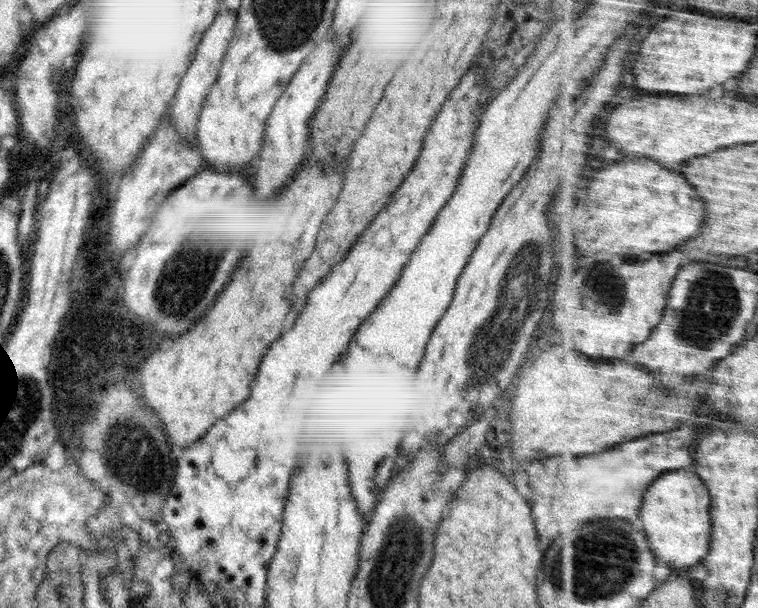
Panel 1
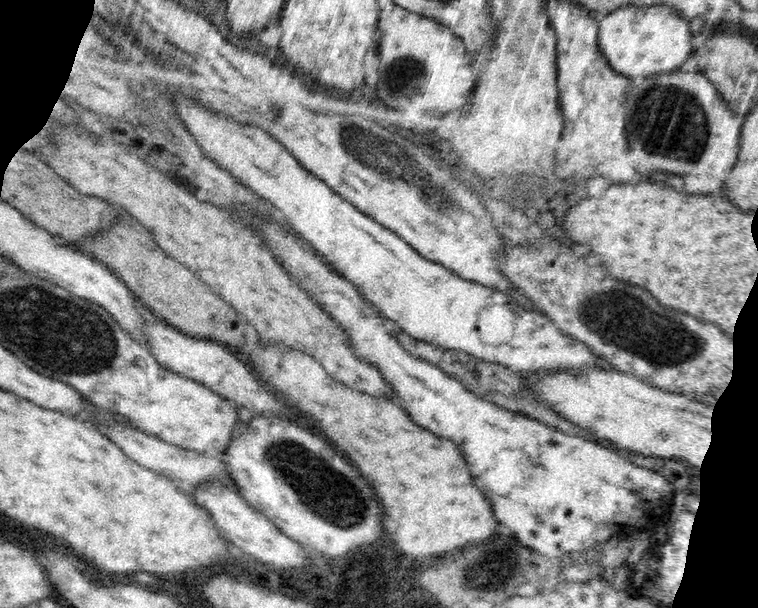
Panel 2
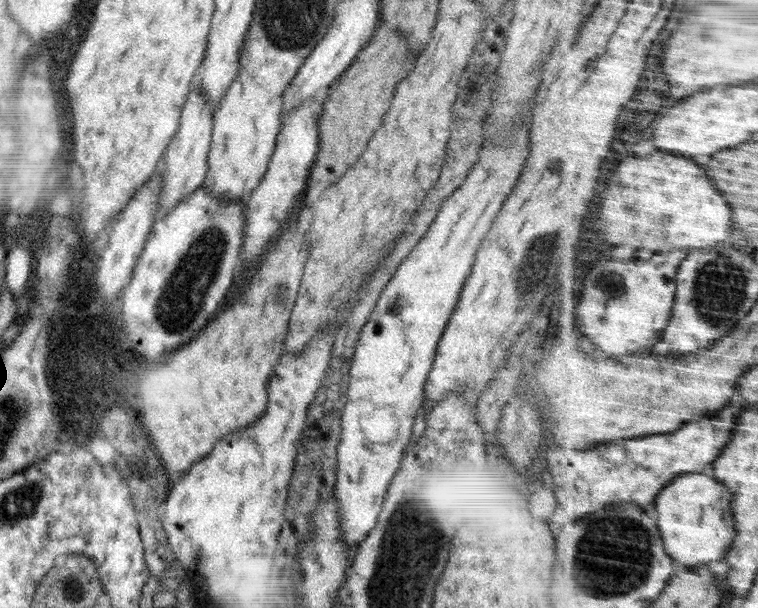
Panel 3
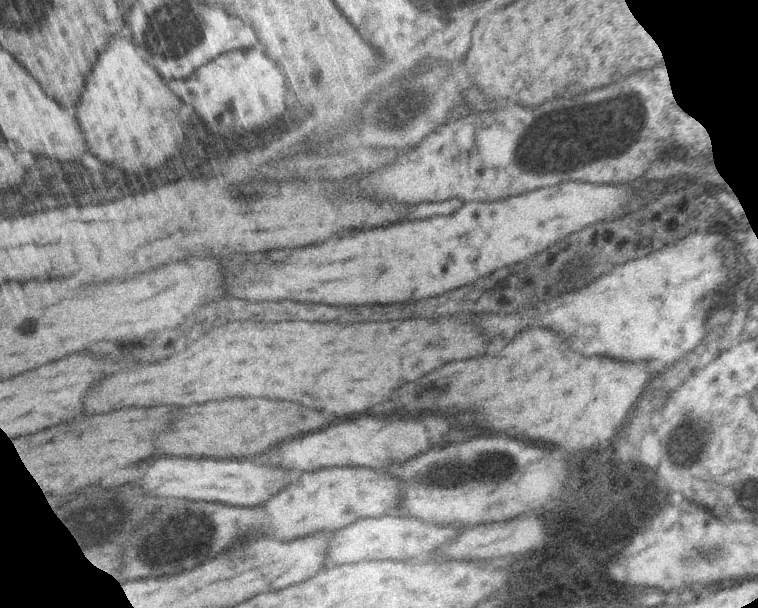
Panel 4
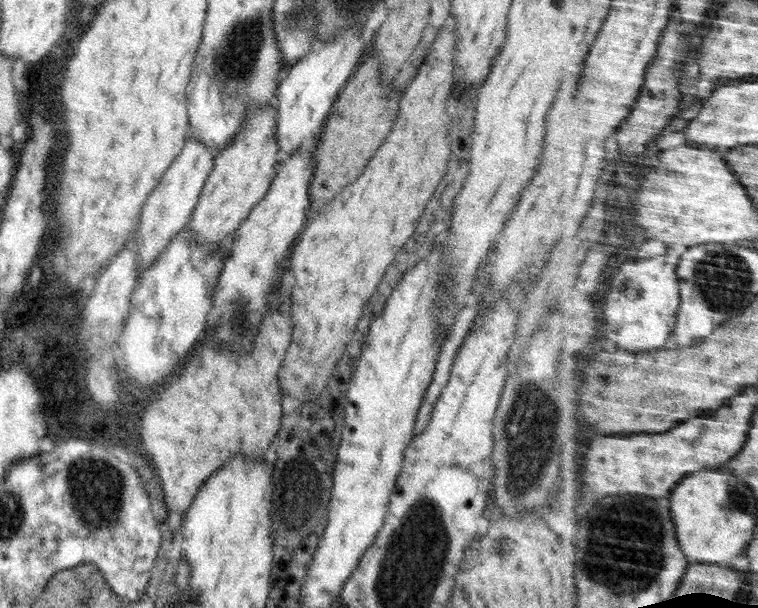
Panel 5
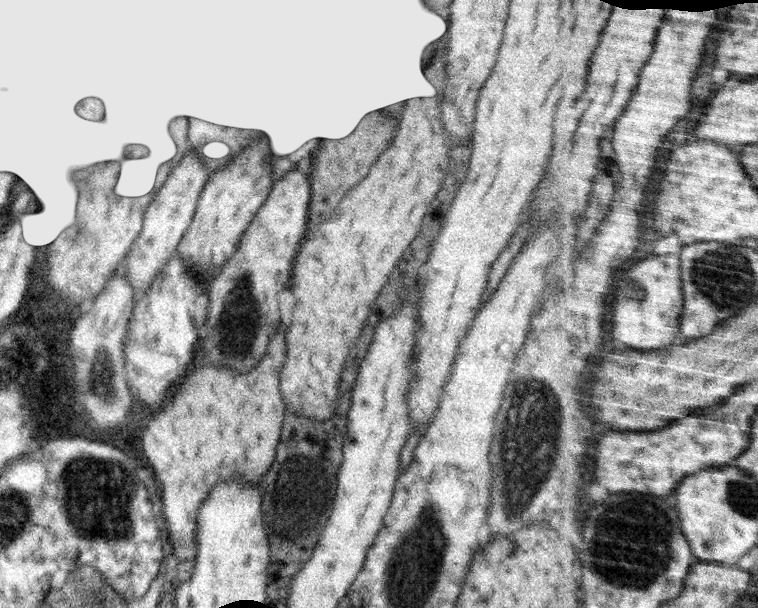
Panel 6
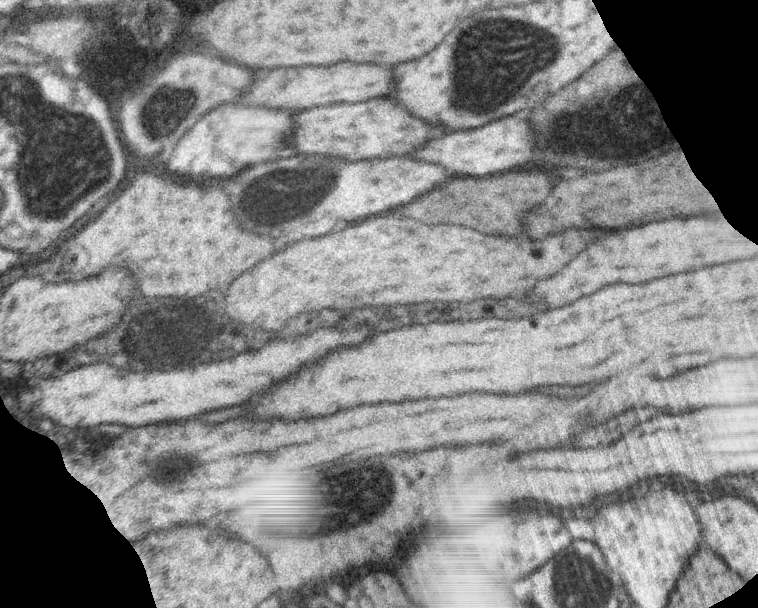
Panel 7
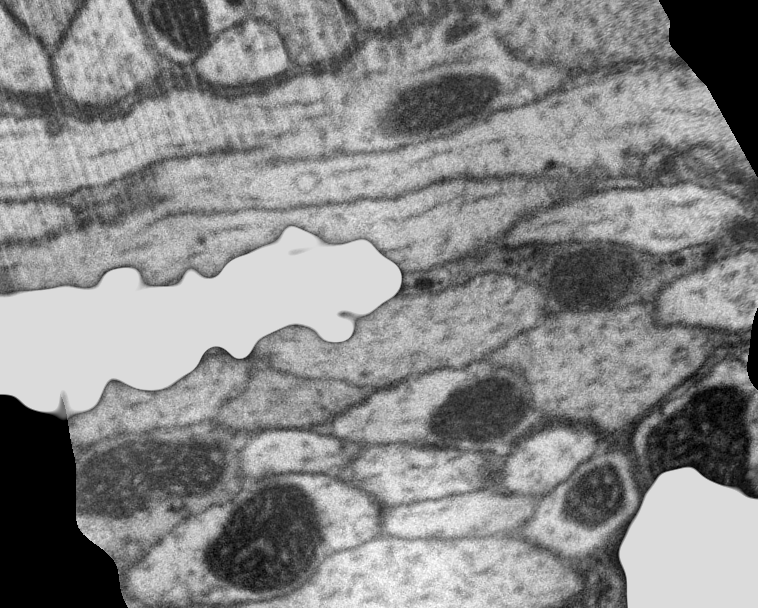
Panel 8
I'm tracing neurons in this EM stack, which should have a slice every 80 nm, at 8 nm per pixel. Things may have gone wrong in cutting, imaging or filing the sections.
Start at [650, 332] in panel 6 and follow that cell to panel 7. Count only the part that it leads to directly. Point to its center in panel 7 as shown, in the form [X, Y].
[511, 549]

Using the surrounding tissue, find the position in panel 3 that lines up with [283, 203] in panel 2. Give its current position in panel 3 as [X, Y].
[462, 192]

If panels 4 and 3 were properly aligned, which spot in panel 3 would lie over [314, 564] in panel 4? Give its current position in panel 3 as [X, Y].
[199, 106]

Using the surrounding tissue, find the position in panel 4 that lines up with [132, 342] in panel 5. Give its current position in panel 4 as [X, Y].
[547, 489]

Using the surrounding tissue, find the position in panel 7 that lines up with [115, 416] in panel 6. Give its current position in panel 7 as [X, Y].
[149, 133]

